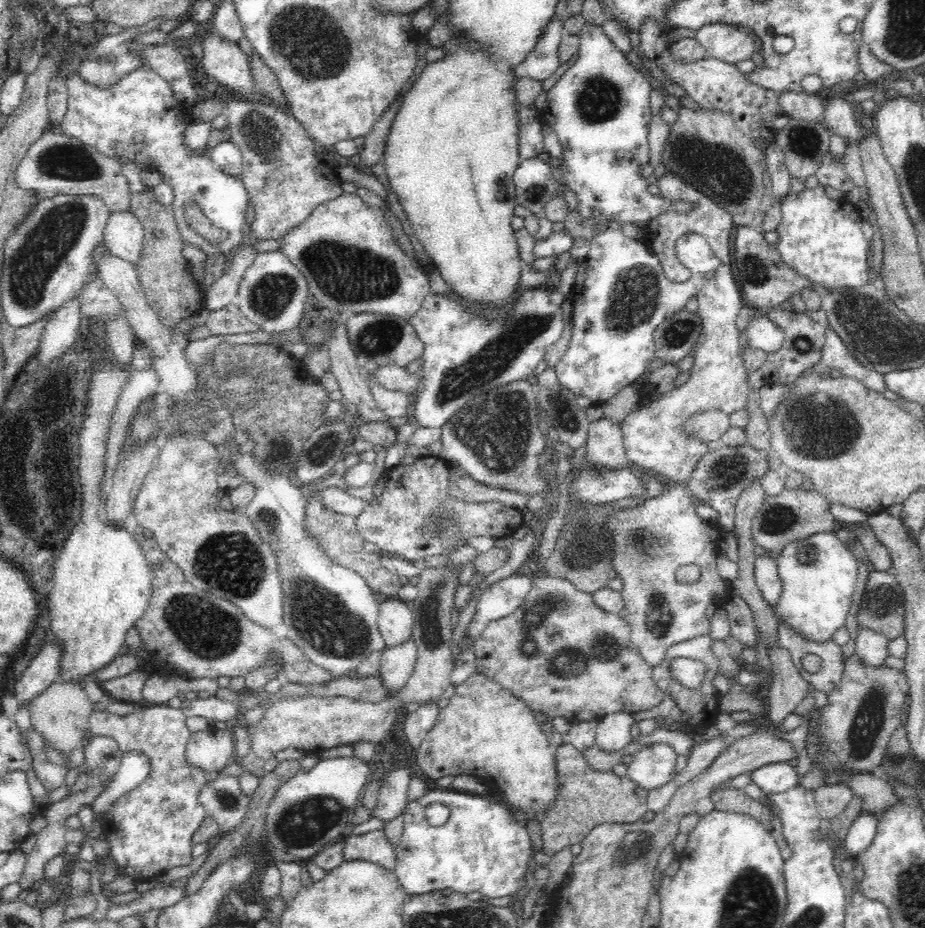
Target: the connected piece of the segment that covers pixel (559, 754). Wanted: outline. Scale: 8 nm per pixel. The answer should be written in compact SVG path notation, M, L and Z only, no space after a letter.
M568 741L556 749L556 768L559 776L559 800L552 804L552 811L541 822L542 851L552 857L566 846L582 843L596 826L606 823L632 823L642 821L647 808L648 791L636 785L626 774L617 776L612 771L592 769L584 753Z

